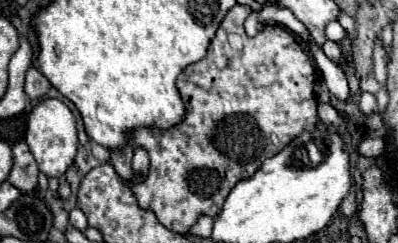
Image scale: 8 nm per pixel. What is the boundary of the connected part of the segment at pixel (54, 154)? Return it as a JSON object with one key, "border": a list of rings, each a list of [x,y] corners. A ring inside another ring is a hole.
{"border":[[[44,99],[40,101],[30,117],[28,117],[28,129],[26,129],[26,143],[30,151],[36,157],[36,163],[40,171],[48,177],[62,177],[66,169],[74,163],[78,137],[76,137],[76,119],[72,111],[58,99]]]}

